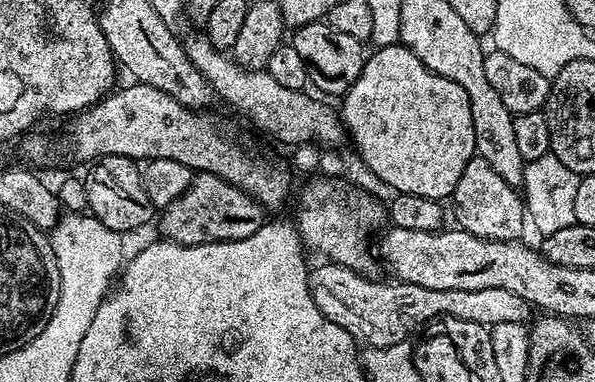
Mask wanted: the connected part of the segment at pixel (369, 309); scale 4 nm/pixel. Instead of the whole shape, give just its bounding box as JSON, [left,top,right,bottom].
[307,261,533,348]

